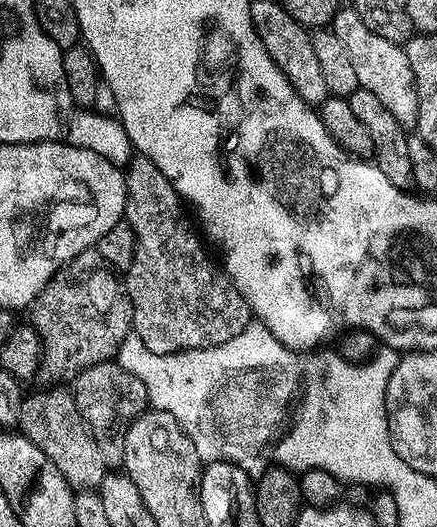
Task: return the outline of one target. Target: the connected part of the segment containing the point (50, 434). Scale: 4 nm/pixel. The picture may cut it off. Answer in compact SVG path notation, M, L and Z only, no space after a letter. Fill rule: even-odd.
M56 386L51 390L42 390L36 396L27 395L22 401L18 428L21 435L27 436L64 474L70 487L75 490L96 490L108 474L104 457L100 455L100 446L92 438L84 418L74 401L73 391Z

